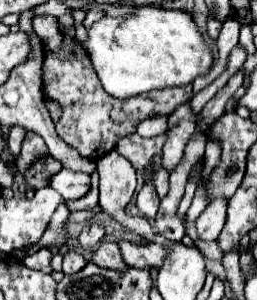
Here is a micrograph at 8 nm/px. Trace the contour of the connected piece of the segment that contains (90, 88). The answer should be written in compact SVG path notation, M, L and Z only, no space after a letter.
M36 16L32 26L36 36L44 42L44 94L54 98L62 106L62 116L56 122L56 132L66 144L76 148L80 156L88 160L96 162L98 158L114 150L118 140L132 134L140 120L152 114L172 114L178 106L190 102L192 98L192 86L152 90L148 94L138 94L128 100L114 98L106 94L106 90L98 82L98 74L86 50L76 44L76 40L66 38L58 30L56 16Z

